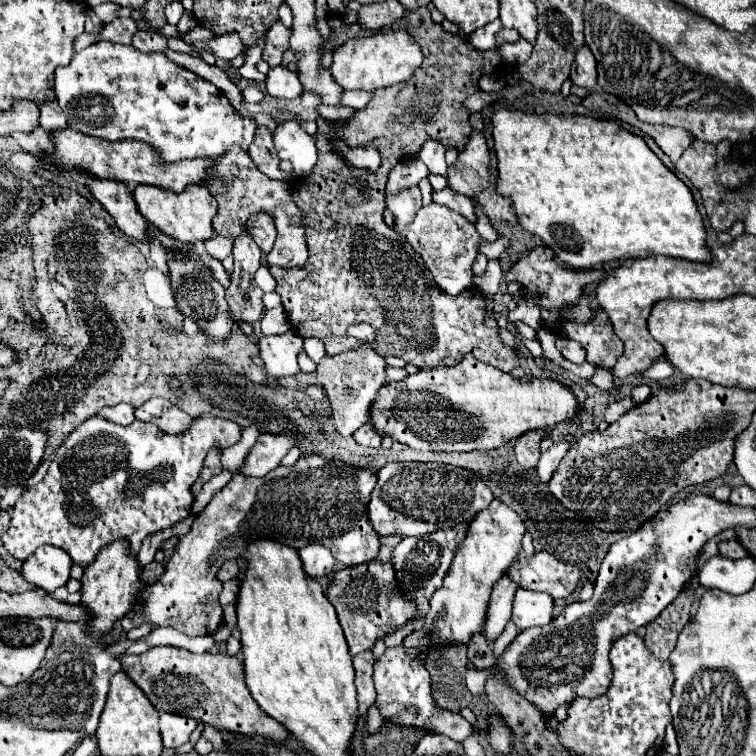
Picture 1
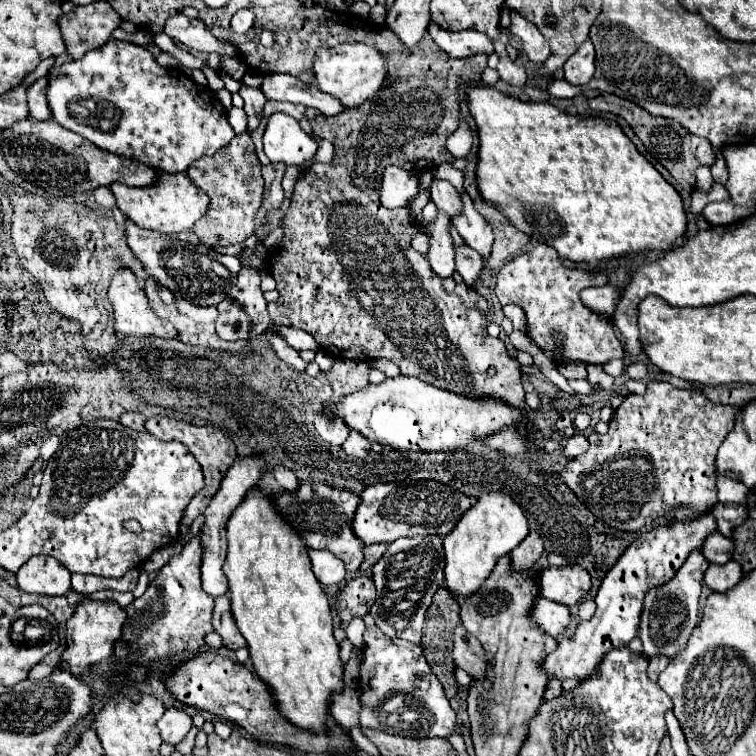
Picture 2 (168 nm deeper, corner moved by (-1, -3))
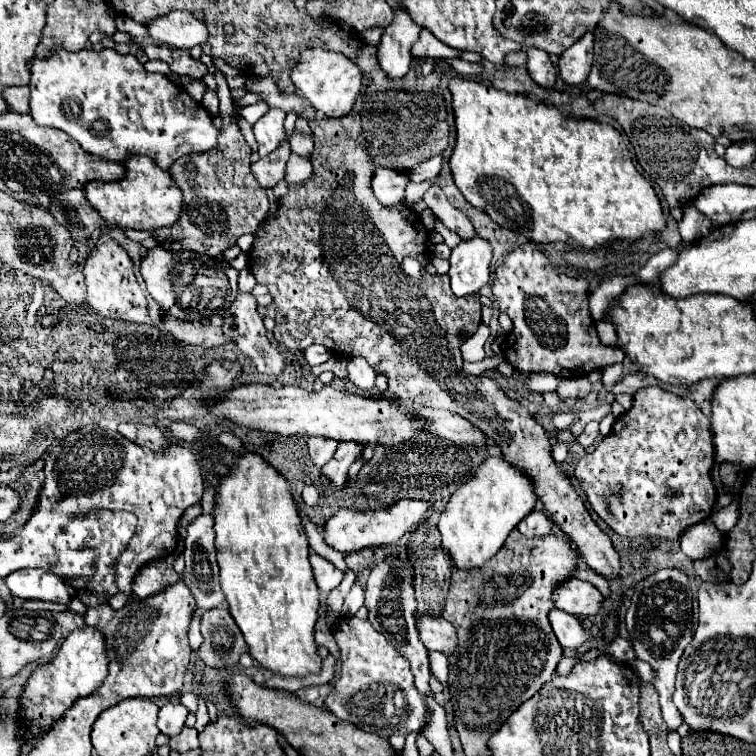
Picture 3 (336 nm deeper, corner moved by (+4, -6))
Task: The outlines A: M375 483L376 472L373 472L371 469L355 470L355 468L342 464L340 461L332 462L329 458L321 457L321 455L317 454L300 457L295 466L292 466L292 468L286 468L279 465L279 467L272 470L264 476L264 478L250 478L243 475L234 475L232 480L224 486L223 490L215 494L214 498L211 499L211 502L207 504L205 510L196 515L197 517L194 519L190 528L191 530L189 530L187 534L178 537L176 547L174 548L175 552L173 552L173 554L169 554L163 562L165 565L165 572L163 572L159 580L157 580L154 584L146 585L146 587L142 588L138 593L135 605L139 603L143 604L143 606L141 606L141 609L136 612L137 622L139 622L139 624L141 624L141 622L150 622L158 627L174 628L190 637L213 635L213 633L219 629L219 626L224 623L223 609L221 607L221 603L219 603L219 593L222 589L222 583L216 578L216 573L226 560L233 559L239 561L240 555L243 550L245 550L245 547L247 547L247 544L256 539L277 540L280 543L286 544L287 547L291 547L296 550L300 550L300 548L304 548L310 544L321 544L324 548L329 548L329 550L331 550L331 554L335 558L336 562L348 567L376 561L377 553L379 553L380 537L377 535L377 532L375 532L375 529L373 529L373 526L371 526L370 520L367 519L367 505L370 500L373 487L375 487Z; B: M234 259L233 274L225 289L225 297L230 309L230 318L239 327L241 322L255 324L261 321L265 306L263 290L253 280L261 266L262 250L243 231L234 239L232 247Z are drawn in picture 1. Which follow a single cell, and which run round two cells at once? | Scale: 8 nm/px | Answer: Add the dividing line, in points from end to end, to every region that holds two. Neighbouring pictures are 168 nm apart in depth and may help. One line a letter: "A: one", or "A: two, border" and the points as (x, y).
A: one
B: one

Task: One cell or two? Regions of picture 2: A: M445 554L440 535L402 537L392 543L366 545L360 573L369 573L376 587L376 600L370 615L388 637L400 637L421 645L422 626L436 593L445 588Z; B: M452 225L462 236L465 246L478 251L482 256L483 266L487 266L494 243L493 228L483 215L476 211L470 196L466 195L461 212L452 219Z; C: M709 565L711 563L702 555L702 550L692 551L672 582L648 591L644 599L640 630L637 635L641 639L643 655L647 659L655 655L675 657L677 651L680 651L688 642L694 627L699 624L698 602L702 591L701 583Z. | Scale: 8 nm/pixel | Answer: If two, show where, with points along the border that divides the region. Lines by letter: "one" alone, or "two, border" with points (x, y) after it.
A: two, border (388, 544), (384, 553), (369, 570), (369, 573)
B: one
C: one

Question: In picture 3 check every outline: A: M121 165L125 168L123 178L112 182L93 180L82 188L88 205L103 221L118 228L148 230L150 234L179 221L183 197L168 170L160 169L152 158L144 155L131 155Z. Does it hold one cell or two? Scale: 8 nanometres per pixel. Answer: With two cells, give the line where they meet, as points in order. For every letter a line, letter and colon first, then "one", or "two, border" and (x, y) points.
A: one

